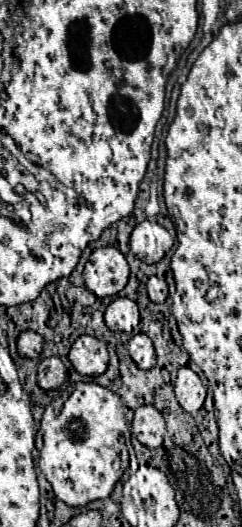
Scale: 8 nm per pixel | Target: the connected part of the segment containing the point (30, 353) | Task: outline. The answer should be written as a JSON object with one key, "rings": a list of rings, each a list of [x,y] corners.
{"rings":[[[22,331],[18,335],[18,353],[28,359],[38,359],[42,353],[44,339],[36,331]]]}

